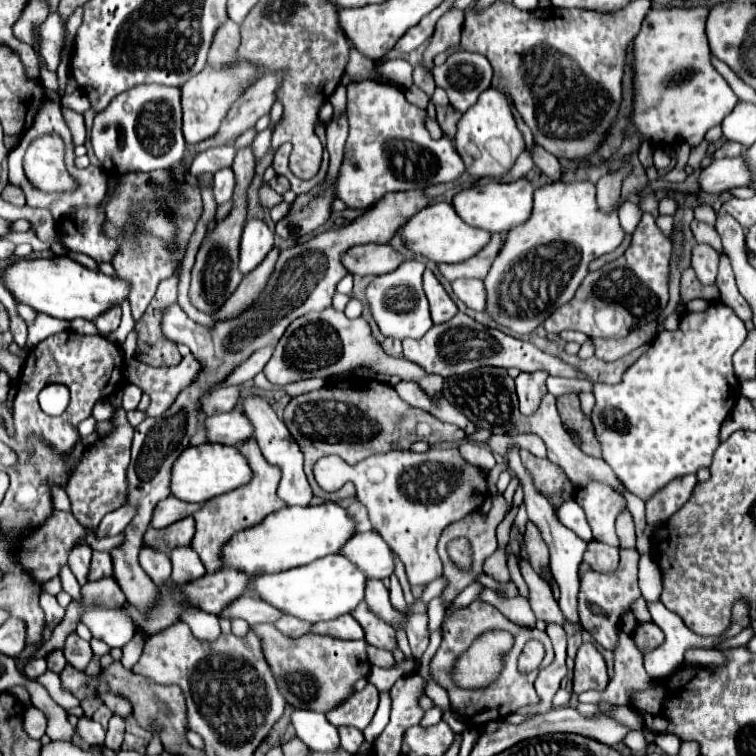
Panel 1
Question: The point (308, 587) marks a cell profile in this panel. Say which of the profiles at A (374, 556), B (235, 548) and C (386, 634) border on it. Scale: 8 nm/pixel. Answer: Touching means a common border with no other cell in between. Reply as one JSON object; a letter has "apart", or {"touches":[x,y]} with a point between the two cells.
{"A":{"touches":[355,564]},"B":{"touches":[295,567]},"C":{"touches":[356,607]}}

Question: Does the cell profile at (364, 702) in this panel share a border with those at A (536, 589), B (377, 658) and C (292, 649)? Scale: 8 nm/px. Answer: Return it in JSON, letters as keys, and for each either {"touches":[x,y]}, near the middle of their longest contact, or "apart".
{"A":"apart","B":"apart","C":{"touches":[340,703]}}

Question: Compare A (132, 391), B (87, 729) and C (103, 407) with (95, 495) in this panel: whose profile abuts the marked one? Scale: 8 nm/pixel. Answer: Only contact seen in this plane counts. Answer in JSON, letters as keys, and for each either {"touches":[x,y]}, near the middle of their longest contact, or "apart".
{"A":{"touches":[121,401]},"B":"apart","C":{"touches":[114,407]}}

